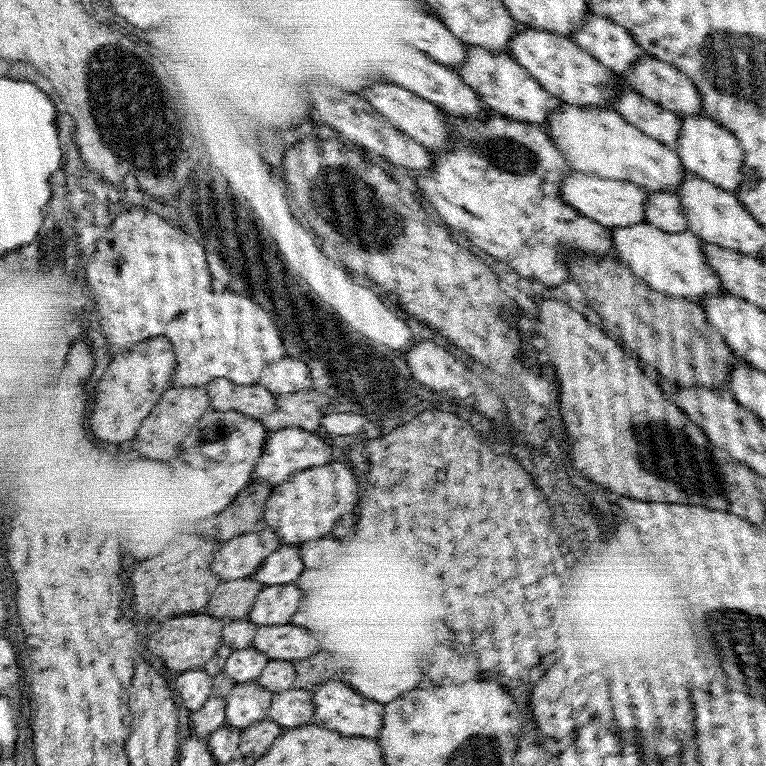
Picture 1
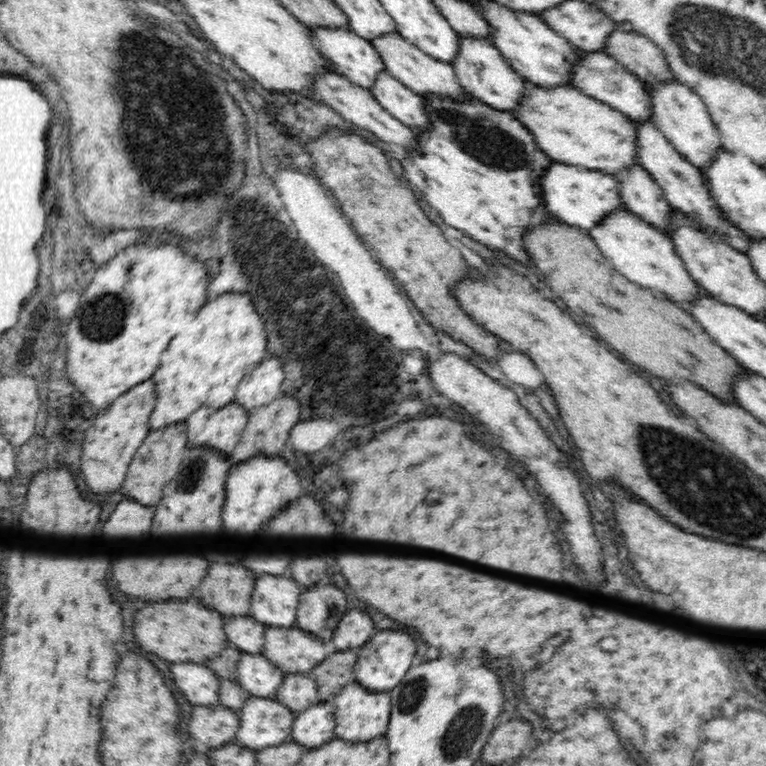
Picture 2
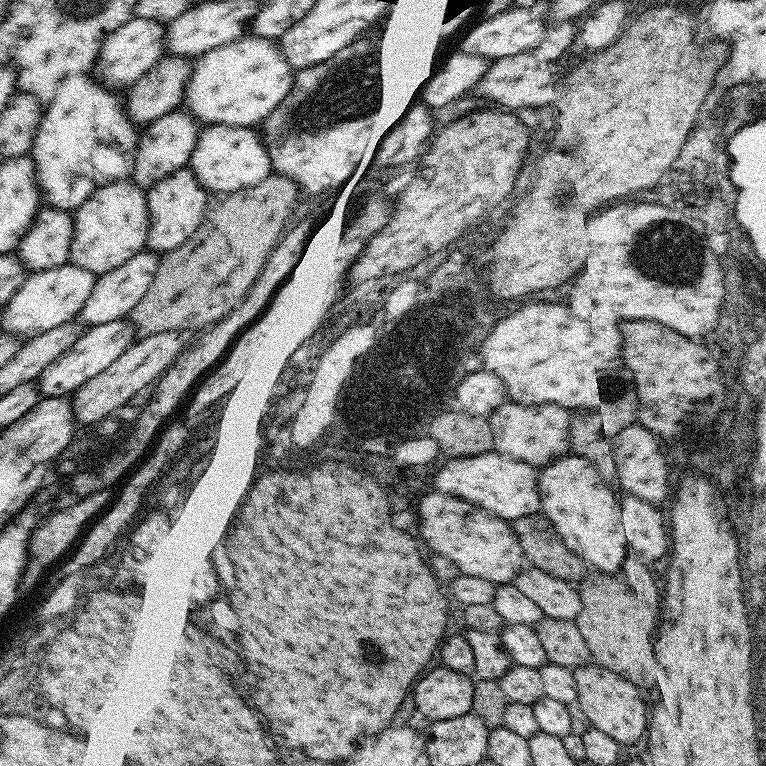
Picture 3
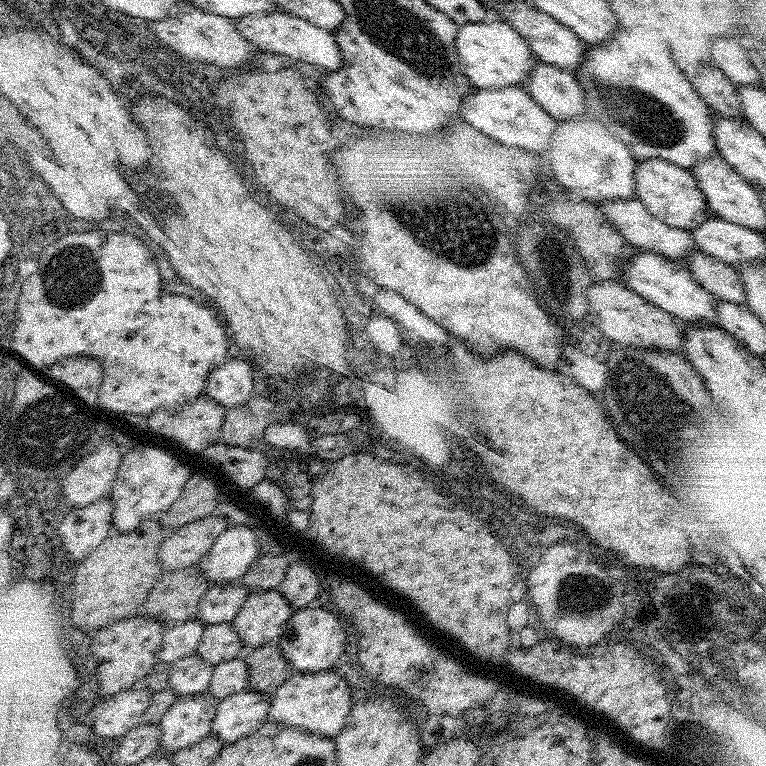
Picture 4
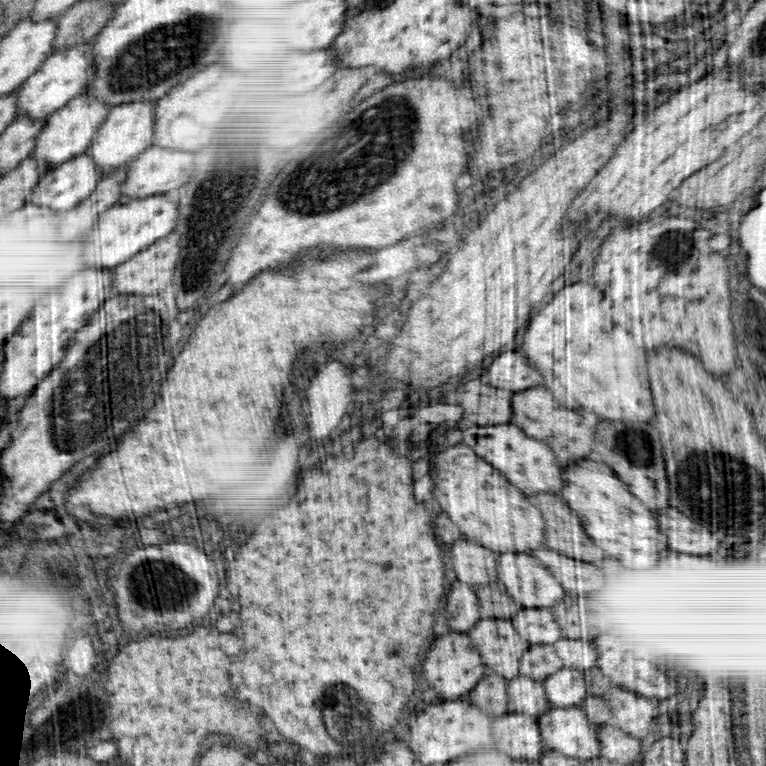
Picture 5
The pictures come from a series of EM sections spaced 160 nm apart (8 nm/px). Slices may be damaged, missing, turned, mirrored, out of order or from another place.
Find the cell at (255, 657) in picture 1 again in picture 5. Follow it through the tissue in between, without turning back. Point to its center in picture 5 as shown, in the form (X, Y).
(567, 688)

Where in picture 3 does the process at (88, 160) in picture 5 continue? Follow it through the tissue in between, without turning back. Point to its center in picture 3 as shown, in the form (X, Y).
(52, 297)

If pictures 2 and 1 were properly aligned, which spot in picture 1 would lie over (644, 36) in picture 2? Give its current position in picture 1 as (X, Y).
(652, 43)

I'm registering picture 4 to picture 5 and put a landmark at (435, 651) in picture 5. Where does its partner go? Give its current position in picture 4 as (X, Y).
(321, 620)

